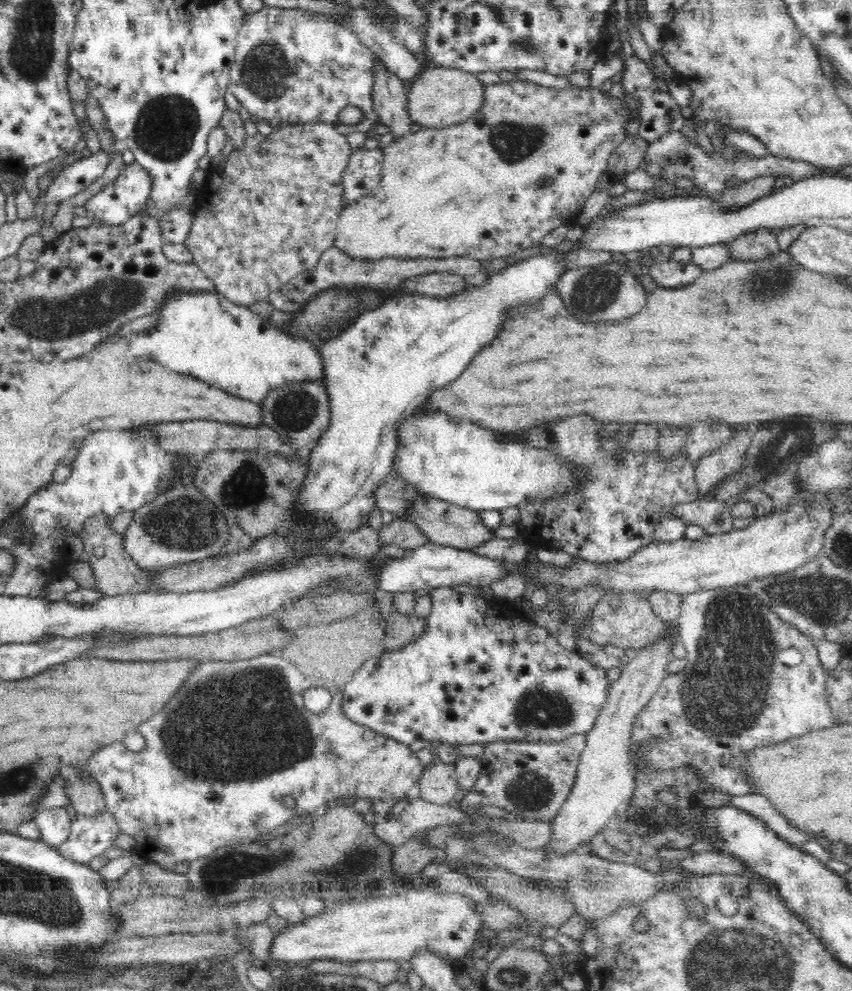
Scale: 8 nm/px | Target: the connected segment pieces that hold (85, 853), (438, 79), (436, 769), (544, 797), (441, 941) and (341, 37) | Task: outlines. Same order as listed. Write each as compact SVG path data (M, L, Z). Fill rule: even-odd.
M108 809L97 815L76 815L71 820L68 838L59 844L57 851L72 862L88 865L97 856L114 847L120 835L118 821Z
M440 65L425 66L407 85L408 115L422 127L444 128L472 118L484 106L484 83L474 73Z
M434 763L426 766L417 782L416 796L434 804L448 804L458 794L455 765Z
M582 733L572 734L568 740L562 740L562 742L517 742L514 740L514 742L492 742L492 744L487 744L484 754L482 754L482 756L479 758L480 763L482 763L481 773L479 774L477 781L474 783L474 786L472 786L472 788L466 792L464 798L461 800L460 808L468 814L477 813L481 815L480 812L476 812L472 806L478 806L478 804L481 804L482 806L498 806L500 808L504 808L504 810L518 814L517 820L540 820L549 823L552 822L553 818L556 818L556 815L558 814L558 809L564 804L564 801L570 794L572 786L574 786L580 755L585 749L585 743L585 734Z
M429 883L424 888L415 888L389 896L376 896L349 902L333 908L326 908L324 913L315 916L307 916L297 923L284 925L279 933L273 936L270 945L268 960L265 963L272 965L281 961L282 965L293 965L319 960L336 960L340 962L352 962L363 960L410 960L415 952L420 949L428 949L450 961L452 964L462 958L469 950L480 933L483 924L480 915L475 909L476 902L470 897L460 893L448 893L436 891L434 885Z
M265 4L259 11L245 15L236 42L227 90L234 94L252 117L266 121L273 129L322 122L336 126L336 131L346 136L354 132L366 133L379 123L372 98L375 54L343 22L335 22L328 14L315 14L296 8L282 9ZM347 106L358 107L364 113L358 124L339 123L339 114Z

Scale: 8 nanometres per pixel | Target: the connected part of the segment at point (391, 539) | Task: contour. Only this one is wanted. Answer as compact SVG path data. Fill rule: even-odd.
M394 517L389 524L384 523L378 533L379 544L395 544L405 550L412 550L429 542L420 529L403 517Z

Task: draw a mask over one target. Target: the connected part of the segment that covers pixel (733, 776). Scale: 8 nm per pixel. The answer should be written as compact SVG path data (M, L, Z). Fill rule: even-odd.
M745 585L730 586L724 589L700 590L700 592L686 595L681 605L681 614L677 624L678 634L676 635L676 640L683 644L688 652L687 665L681 671L667 676L666 680L659 686L656 694L652 696L650 702L638 713L636 720L634 720L635 724L630 744L631 754L635 754L635 750L642 743L655 742L654 746L650 748L650 752L646 752L642 756L644 765L650 765L654 771L674 769L675 766L696 766L696 769L700 770L700 779L702 779L704 784L708 783L708 788L721 790L734 796L742 796L742 794L752 793L752 788L754 788L752 783L748 783L748 775L744 773L747 760L745 753L748 750L788 741L789 739L800 737L813 731L828 729L835 725L832 707L830 707L830 703L826 699L825 684L827 672L820 661L816 644L811 638L801 634L794 626L780 621L780 617L764 606L764 604L760 604L760 601L752 596L752 592Z

